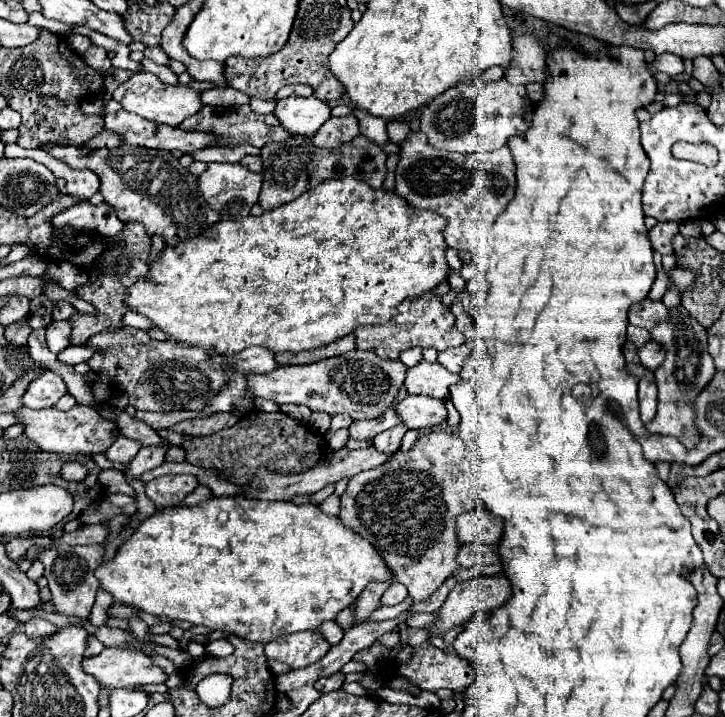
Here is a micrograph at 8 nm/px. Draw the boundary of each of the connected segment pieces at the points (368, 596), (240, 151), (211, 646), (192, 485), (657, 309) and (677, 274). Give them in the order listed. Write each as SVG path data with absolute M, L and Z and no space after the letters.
M393 580L387 582L369 582L367 588L361 592L357 604L355 604L355 624L359 624L361 620L365 620L369 616L369 612L373 612L379 606L379 598L381 594L391 586Z
M243 144L239 148L201 148L191 152L189 156L201 162L239 162L247 154L259 154L257 148L251 148L251 144Z
M225 639L214 640L206 644L206 652L212 656L225 657L234 652L234 647Z
M175 474L175 476L159 476L147 482L147 496L157 506L177 506L183 498L197 488L199 480L193 474Z
M645 298L641 302L635 302L628 311L628 321L635 326L651 330L659 320L667 316L667 308L661 300Z
M673 268L673 272L671 272L671 280L673 280L673 284L679 288L679 292L691 282L691 274L689 272L681 272L681 268Z

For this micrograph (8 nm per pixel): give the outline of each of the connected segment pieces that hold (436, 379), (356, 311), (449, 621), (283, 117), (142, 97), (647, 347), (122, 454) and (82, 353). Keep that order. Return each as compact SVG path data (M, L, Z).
M421 360L417 366L407 370L405 388L409 394L425 394L443 400L449 396L449 386L459 380L461 380L459 374L451 374L441 364Z
M353 176L337 178L337 180L325 180L323 184L317 184L313 190L299 196L295 202L281 204L279 208L267 210L261 216L247 216L243 222L239 220L219 220L211 228L203 230L199 236L187 238L183 242L177 242L175 246L165 244L165 248L159 252L157 260L149 266L149 272L145 278L139 278L131 288L127 288L123 302L129 306L129 310L143 314L149 318L155 326L159 326L169 340L181 342L185 346L197 346L203 350L213 350L217 354L235 354L249 346L263 346L271 352L301 352L311 350L319 346L327 346L335 342L337 338L343 338L351 334L357 326L365 324L387 324L395 312L397 306L409 298L419 296L423 292L429 292L447 276L447 260L445 260L445 240L443 240L443 228L445 220L431 210L417 210L411 208L401 196L389 190L373 190L371 186L355 180Z
M505 576L473 578L457 584L443 606L437 610L437 620L427 630L429 634L445 634L450 629L463 624L477 610L499 608L509 596L509 580Z
M289 96L285 100L277 100L273 116L287 132L311 136L331 116L331 108L315 96L309 98Z
M155 74L131 76L127 82L117 86L117 90L113 92L113 98L123 106L123 110L139 114L141 118L151 120L155 124L167 124L167 126L179 126L187 116L193 116L203 106L199 100L199 92L183 84L177 84L177 86L163 84Z
M647 342L639 348L639 360L645 368L655 370L659 364L663 364L663 348L659 348L659 344L655 342Z
M119 436L111 446L109 450L105 452L107 460L113 462L113 464L127 464L137 452L139 452L141 444L135 444L135 440L129 440L125 436Z
M69 346L69 348L65 348L63 352L59 352L59 360L61 362L65 362L65 364L71 364L71 366L75 366L77 362L85 362L87 358L91 358L91 354L93 354L95 350L91 350L91 348L83 348L83 346Z

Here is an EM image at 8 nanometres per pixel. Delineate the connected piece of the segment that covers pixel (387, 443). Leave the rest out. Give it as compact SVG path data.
M397 424L395 428L389 428L387 432L381 432L379 436L375 436L373 446L375 446L379 452L383 452L383 454L389 456L391 452L395 452L395 450L398 450L399 446L401 446L403 434L405 434L405 426L403 426L403 424Z

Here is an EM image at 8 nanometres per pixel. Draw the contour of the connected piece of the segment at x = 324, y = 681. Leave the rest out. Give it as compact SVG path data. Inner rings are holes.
M337 672L333 676L327 676L316 681L315 688L323 694L329 693L337 690L337 688L341 688L343 686L343 680L345 680L345 676L341 672Z

